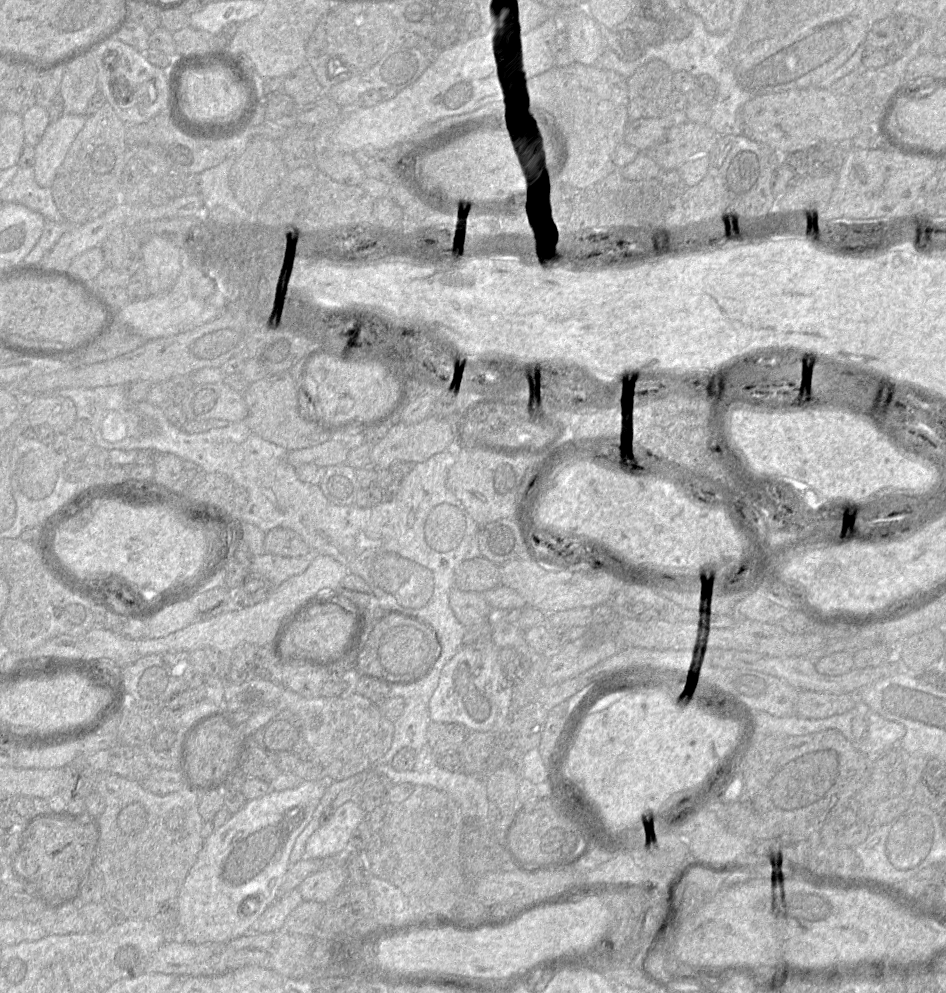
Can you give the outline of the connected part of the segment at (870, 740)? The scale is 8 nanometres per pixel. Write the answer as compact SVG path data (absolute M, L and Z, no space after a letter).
M870 710L866 736L856 744L856 747L868 758L874 759L884 750L897 746L905 733L906 729L902 724Z

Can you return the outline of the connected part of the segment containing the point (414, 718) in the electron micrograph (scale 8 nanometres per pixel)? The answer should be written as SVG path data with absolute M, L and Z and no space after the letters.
M432 676L426 688L412 684L408 686L390 686L390 697L404 699L402 714L393 722L394 734L388 751L377 762L390 764L396 753L402 748L419 750L427 743L427 729L431 723L429 701L438 686L439 678Z

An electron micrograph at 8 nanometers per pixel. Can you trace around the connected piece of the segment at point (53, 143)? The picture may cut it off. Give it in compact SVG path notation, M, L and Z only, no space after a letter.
M63 114L46 127L40 142L35 146L33 168L39 186L51 188L57 170L86 118L85 115Z

